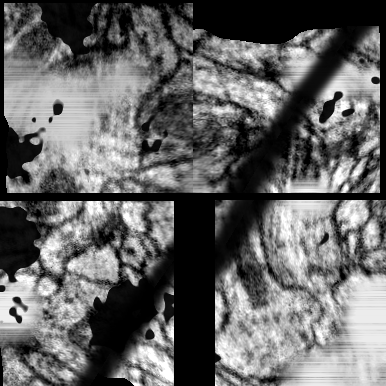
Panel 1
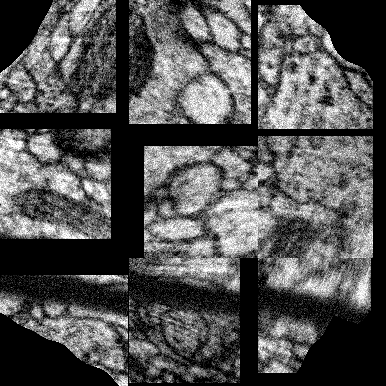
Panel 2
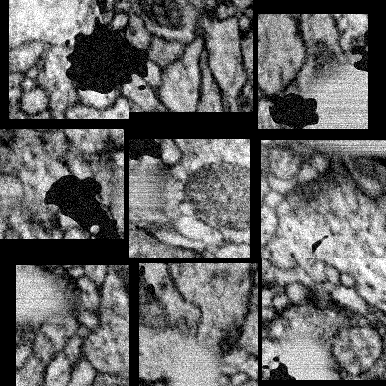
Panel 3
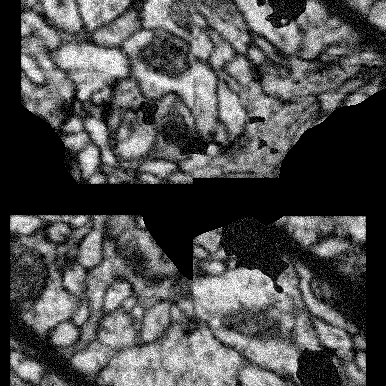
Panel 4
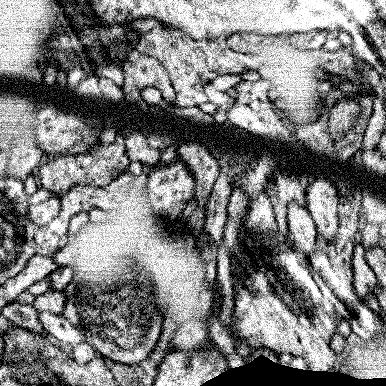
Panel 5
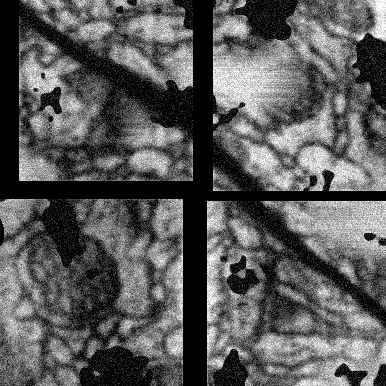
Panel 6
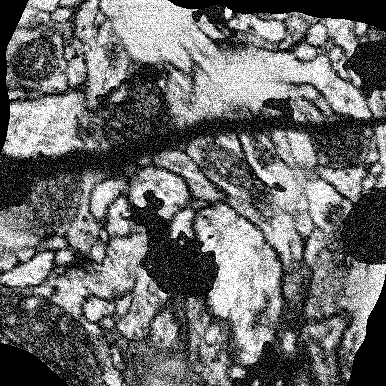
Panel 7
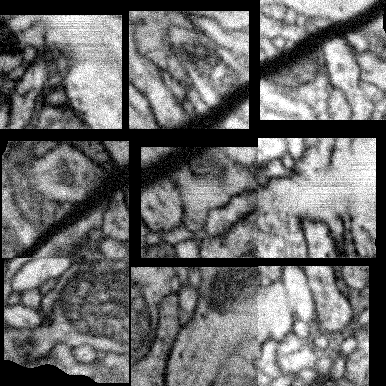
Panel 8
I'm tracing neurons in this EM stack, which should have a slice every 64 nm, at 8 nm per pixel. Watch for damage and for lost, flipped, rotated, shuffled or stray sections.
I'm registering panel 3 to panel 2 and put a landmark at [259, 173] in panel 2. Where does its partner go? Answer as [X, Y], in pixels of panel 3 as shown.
[123, 22]

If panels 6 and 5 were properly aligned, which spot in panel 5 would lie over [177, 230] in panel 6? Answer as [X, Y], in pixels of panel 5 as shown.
[152, 188]

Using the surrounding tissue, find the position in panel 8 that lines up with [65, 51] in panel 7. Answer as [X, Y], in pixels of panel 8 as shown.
[256, 374]

